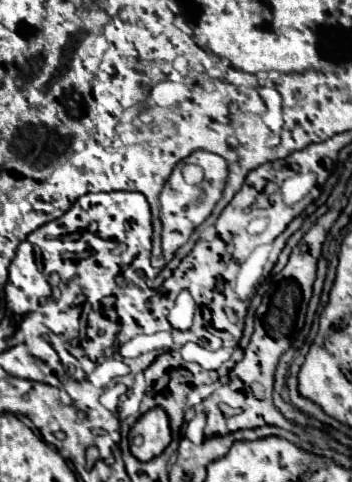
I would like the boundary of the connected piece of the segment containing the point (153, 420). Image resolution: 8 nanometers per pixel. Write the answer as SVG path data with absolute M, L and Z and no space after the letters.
M161 407L143 413L129 431L131 453L139 461L151 461L171 443L169 417Z

